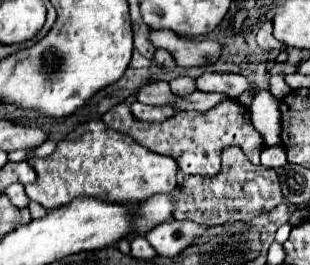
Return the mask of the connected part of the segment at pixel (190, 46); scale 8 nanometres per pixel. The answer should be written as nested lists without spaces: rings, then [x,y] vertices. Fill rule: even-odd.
[[[170,30],[150,32],[150,42],[156,48],[168,50],[174,56],[178,66],[206,66],[206,64],[214,64],[218,60],[220,52],[222,52],[220,44],[214,42],[214,40],[194,42],[194,40],[178,38]]]

